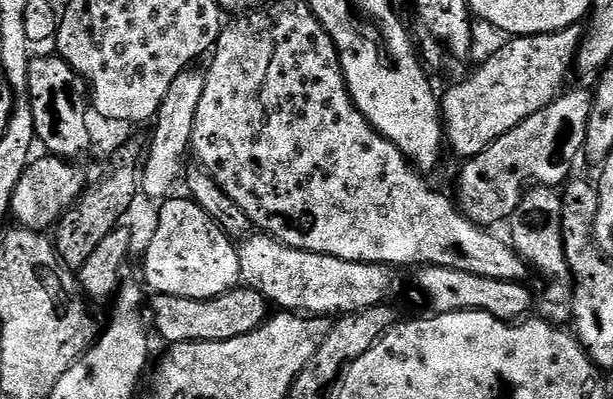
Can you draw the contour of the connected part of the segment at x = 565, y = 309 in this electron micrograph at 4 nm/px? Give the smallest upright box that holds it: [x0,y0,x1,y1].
[507,188,573,328]

